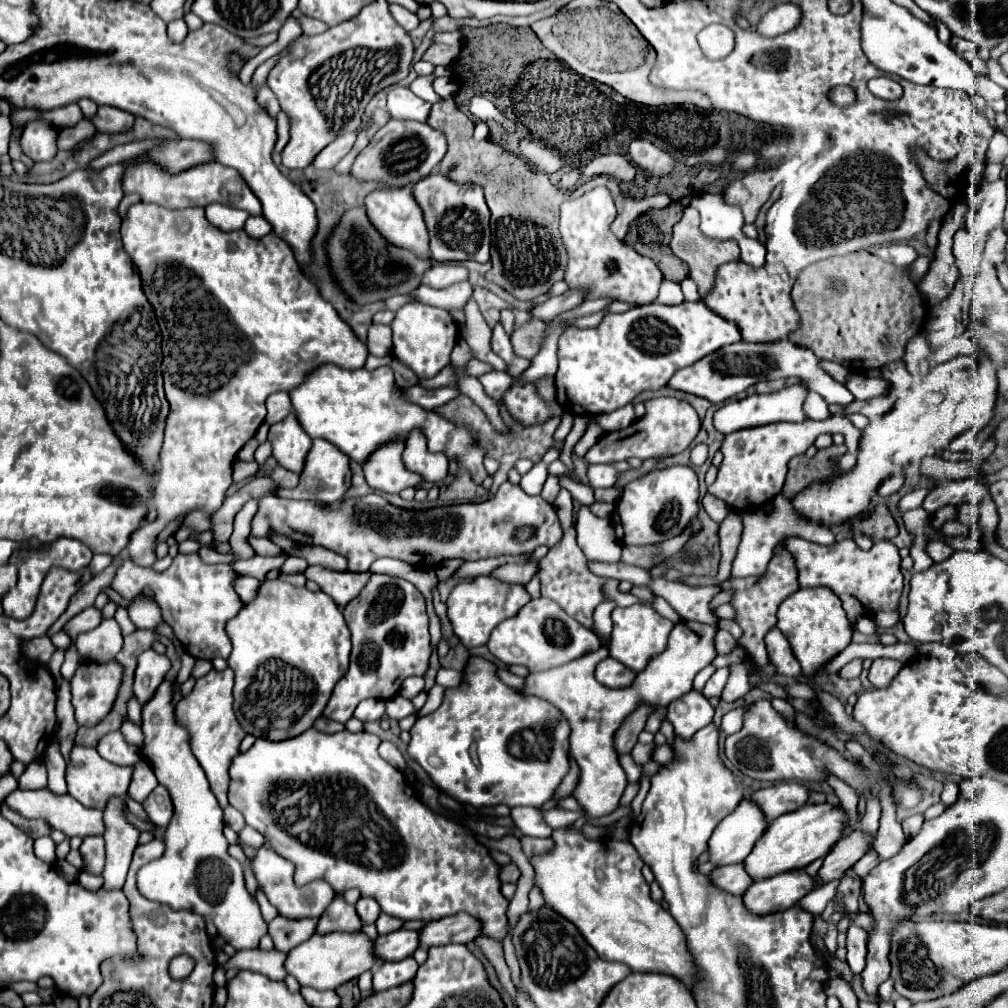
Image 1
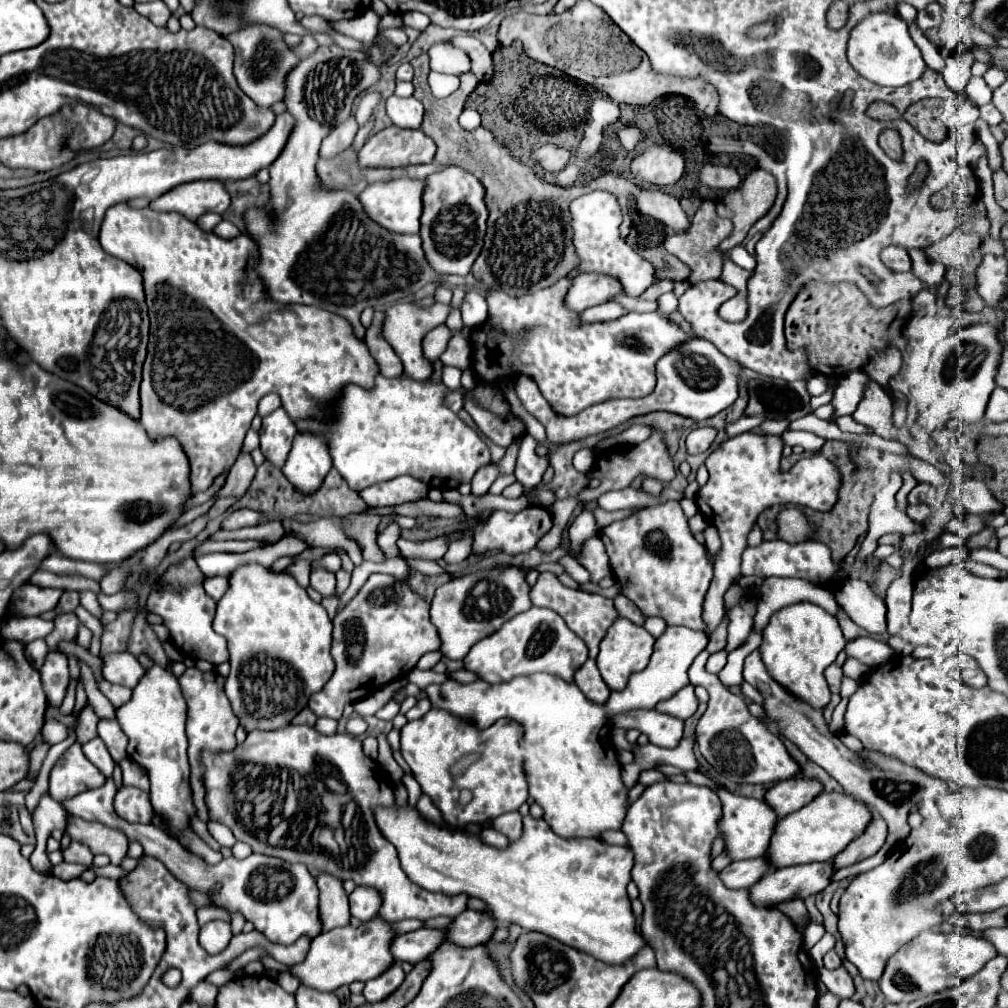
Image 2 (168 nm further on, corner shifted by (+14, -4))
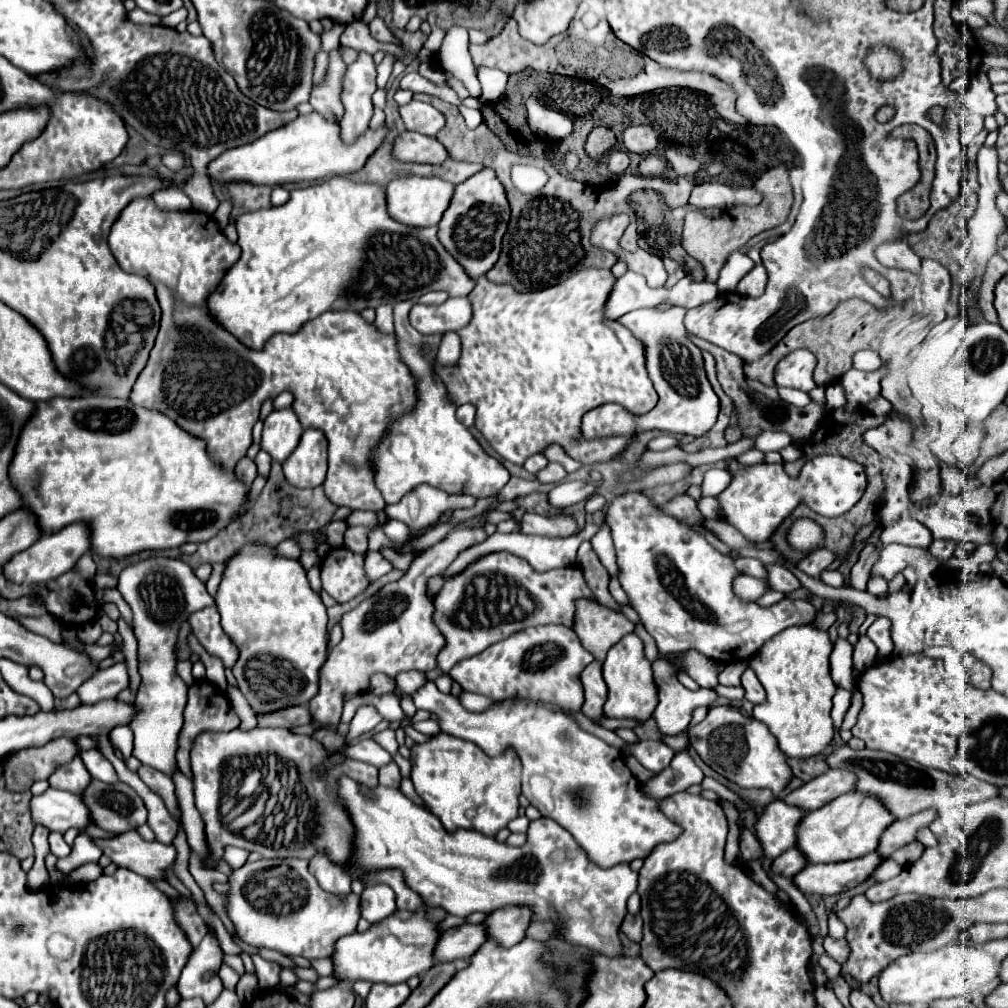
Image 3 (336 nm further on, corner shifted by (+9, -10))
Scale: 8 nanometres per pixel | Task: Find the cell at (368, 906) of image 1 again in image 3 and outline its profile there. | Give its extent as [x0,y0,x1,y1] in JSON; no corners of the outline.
[361,885,395,923]

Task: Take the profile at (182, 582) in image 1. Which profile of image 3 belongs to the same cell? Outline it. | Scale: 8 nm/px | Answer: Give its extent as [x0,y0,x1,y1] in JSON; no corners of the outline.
[189,607,239,667]

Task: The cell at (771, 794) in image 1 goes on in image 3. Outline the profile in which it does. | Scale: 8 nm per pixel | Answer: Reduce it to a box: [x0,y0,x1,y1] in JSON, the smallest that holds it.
[785,769,855,813]

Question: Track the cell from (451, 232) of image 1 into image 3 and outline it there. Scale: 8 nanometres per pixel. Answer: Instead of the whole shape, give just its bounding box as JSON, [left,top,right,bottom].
[439,169,511,279]

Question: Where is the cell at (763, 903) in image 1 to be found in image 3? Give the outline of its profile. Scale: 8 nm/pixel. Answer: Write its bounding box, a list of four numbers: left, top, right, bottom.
[795,851,883,895]

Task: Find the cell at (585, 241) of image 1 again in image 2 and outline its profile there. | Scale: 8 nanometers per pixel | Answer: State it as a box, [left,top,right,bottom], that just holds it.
[568,191,654,297]

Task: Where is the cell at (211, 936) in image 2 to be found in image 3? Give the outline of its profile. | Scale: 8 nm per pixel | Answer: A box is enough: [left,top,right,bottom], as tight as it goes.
[177,935,223,1005]

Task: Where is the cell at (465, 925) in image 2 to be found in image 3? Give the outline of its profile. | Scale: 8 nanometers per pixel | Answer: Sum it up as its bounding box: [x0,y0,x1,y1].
[485,905,531,947]

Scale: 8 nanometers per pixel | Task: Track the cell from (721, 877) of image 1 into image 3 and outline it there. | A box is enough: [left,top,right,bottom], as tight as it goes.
[773,847,807,877]

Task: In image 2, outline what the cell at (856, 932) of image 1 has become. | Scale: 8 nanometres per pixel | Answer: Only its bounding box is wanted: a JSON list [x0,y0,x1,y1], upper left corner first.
[820,965,854,997]

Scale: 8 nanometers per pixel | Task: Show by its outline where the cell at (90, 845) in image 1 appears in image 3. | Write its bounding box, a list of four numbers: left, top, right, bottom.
[57,833,103,875]

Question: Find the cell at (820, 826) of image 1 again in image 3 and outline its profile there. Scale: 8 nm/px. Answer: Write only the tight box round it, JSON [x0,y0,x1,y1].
[797,791,895,863]

